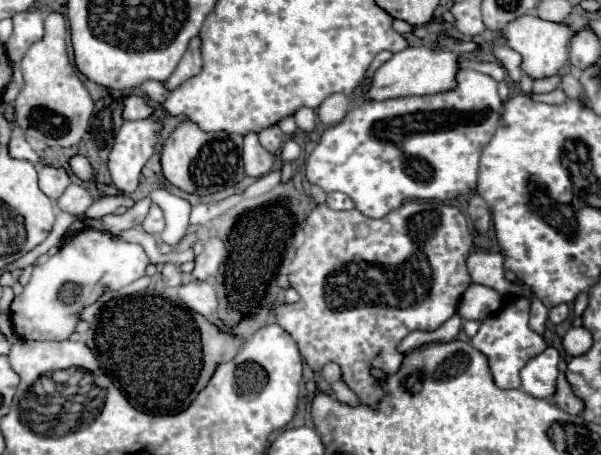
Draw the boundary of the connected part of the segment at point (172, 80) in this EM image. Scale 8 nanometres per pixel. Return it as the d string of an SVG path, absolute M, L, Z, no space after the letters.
M194 38L186 50L186 54L182 56L176 72L164 82L164 86L168 90L176 90L178 86L182 86L190 76L196 76L198 72L202 72L202 58L200 58L200 40Z

